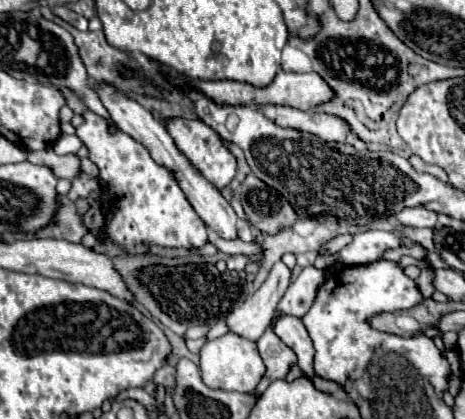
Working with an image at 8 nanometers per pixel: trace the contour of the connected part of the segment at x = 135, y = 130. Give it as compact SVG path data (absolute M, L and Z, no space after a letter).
M99 86L99 98L103 102L103 106L109 110L111 114L111 120L117 124L117 128L125 134L129 134L133 140L137 140L139 144L143 144L151 158L167 168L167 172L179 182L185 198L189 200L189 204L193 206L193 210L199 214L199 218L213 230L217 232L221 238L225 240L233 240L237 236L235 232L235 224L237 224L237 214L233 212L233 208L229 206L229 202L221 196L221 192L209 182L205 180L199 170L187 160L185 154L181 154L181 150L177 148L177 144L173 142L173 138L169 136L167 128L157 120L153 118L153 114L149 114L149 110L145 110L141 104L137 104L135 100L129 100L125 94L121 94L119 90L115 90L113 86Z

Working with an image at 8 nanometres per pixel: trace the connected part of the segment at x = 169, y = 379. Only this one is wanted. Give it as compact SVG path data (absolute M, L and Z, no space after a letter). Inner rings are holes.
M166 364L154 374L152 382L155 386L163 385L166 388L174 388L175 374L175 368L169 364Z

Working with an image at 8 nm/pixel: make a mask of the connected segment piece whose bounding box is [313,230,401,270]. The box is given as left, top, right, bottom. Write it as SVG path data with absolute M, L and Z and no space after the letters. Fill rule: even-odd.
M367 230L353 236L353 242L347 244L339 252L325 252L317 254L313 266L319 270L331 268L337 262L345 266L357 266L357 264L369 264L375 262L385 250L397 248L401 244L401 238L393 232L381 232L381 230Z

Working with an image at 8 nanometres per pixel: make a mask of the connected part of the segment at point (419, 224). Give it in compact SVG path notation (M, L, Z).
M403 208L401 212L395 214L395 218L399 220L399 224L415 226L415 228L423 228L423 226L433 228L437 222L437 214L425 208Z

